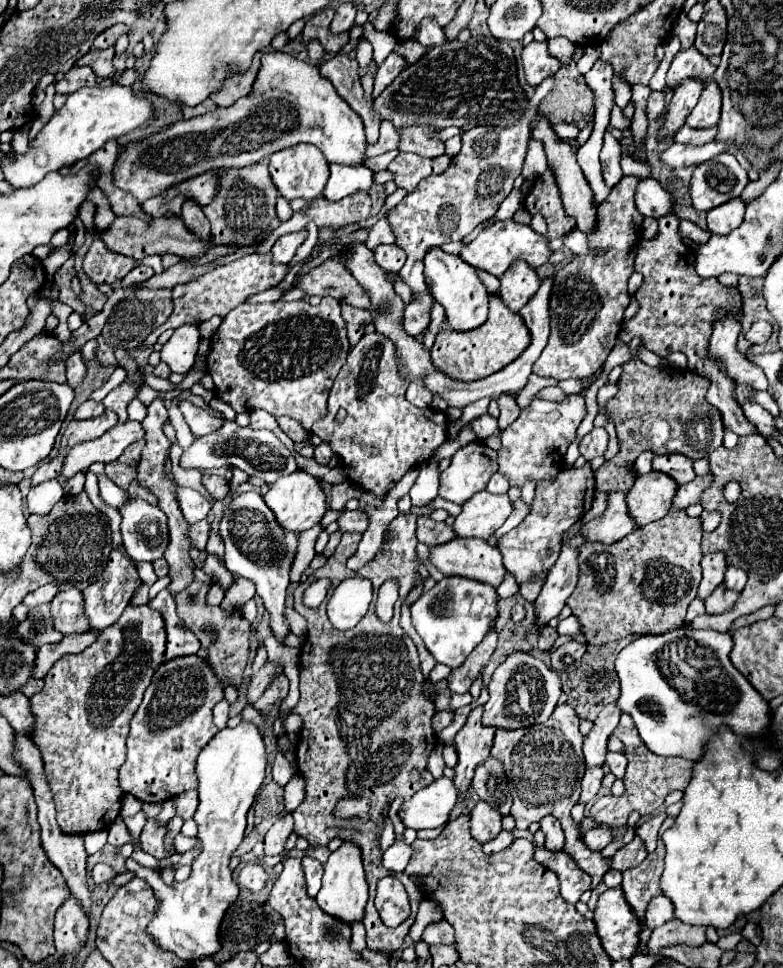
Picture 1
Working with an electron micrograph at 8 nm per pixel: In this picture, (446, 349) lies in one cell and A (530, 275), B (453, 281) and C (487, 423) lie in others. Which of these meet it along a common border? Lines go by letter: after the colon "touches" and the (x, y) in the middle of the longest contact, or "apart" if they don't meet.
A: touches (506, 305)
B: touches (474, 328)
C: apart

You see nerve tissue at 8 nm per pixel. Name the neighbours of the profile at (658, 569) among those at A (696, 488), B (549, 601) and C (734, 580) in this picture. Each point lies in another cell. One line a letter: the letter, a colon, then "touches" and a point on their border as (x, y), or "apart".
A: touches (679, 508)
B: touches (578, 573)
C: apart

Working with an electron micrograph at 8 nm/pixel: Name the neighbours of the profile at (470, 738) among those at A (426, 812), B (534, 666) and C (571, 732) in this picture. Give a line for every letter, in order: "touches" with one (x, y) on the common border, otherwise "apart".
A: touches (454, 785)
B: touches (483, 723)
C: touches (492, 742)

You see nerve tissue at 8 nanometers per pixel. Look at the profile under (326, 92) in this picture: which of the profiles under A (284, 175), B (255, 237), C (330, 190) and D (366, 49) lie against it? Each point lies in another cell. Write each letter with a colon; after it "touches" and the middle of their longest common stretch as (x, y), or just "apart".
A: touches (302, 142)
B: touches (243, 166)
C: touches (346, 164)
D: apart

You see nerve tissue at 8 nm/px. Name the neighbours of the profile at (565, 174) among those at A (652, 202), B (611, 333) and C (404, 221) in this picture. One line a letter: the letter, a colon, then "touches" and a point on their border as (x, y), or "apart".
A: apart
B: touches (595, 221)
C: touches (530, 125)

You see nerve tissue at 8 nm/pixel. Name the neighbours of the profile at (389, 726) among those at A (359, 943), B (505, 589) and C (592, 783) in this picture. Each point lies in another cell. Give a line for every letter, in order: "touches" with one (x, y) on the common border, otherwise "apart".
A: touches (366, 934)
B: apart
C: apart

